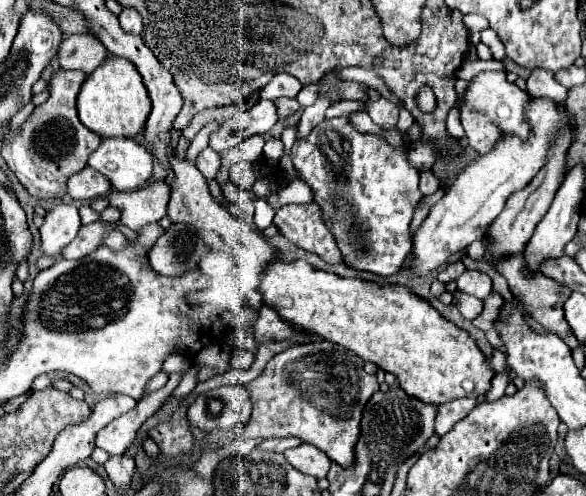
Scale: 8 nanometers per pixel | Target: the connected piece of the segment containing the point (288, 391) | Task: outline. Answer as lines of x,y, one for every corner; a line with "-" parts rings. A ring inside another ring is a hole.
331,341
293,345
277,353
255,381
241,385
253,401
253,413
243,427
243,439
297,437
319,447
331,461
351,467
353,447
365,403
379,389
375,375
365,373
363,361

